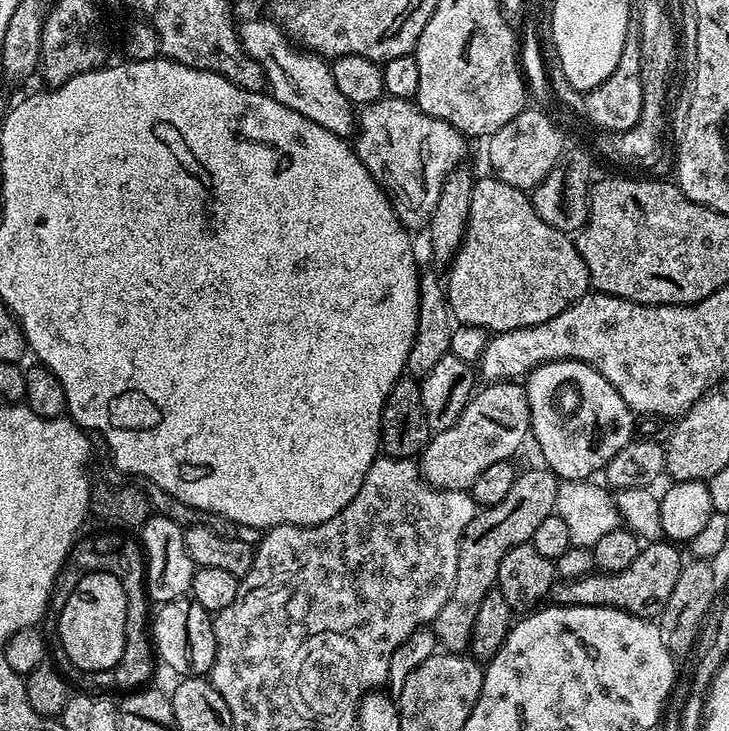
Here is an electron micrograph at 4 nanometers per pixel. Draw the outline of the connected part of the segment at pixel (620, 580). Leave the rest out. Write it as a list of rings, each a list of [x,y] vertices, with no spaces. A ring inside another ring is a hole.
[[[645,543],[640,549],[638,558],[626,566],[621,572],[593,574],[577,580],[557,582],[552,585],[550,600],[553,605],[561,608],[574,606],[602,606],[617,608],[632,616],[641,616],[644,620],[659,617],[660,611],[670,602],[670,594],[674,590],[674,582],[678,582],[682,557],[675,543],[664,544]]]

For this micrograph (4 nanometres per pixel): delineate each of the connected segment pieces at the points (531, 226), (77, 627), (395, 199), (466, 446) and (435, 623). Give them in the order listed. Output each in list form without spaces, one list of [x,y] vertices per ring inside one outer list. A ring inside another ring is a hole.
[[[487,174],[475,181],[472,185],[472,197],[470,198],[470,218],[468,225],[464,231],[464,241],[460,243],[459,250],[452,257],[448,268],[448,280],[446,276],[446,291],[448,294],[448,308],[452,312],[453,321],[456,324],[465,324],[466,326],[478,326],[484,328],[490,334],[498,332],[509,332],[510,330],[518,330],[526,326],[538,326],[542,322],[546,322],[550,318],[554,318],[558,314],[562,314],[562,310],[566,310],[576,300],[581,300],[583,296],[590,290],[590,281],[588,279],[588,271],[586,270],[586,262],[582,262],[580,251],[576,248],[573,237],[571,235],[560,232],[556,228],[550,227],[546,222],[542,222],[542,218],[538,218],[538,214],[532,205],[532,197],[523,188],[515,188],[506,182],[497,180],[495,175]]]
[[[86,574],[74,586],[70,598],[66,598],[66,606],[60,608],[56,629],[60,632],[61,646],[81,671],[110,670],[122,658],[126,642],[126,590],[122,590],[122,582],[114,574]]]
[[[385,98],[361,107],[354,147],[358,158],[388,193],[392,209],[409,230],[427,229],[444,179],[461,163],[466,138],[454,126],[430,118],[412,100]]]
[[[502,380],[481,387],[462,410],[458,422],[435,433],[418,457],[420,474],[432,488],[468,492],[474,478],[494,462],[512,460],[530,436],[532,419],[525,385]]]
[[[539,467],[529,472],[521,471],[506,498],[489,508],[480,508],[476,517],[466,526],[458,546],[458,570],[452,593],[430,625],[441,649],[449,653],[463,653],[471,645],[478,606],[482,604],[482,598],[496,588],[498,562],[502,562],[506,550],[529,543],[540,523],[555,513],[556,495],[561,481],[551,468]]]

